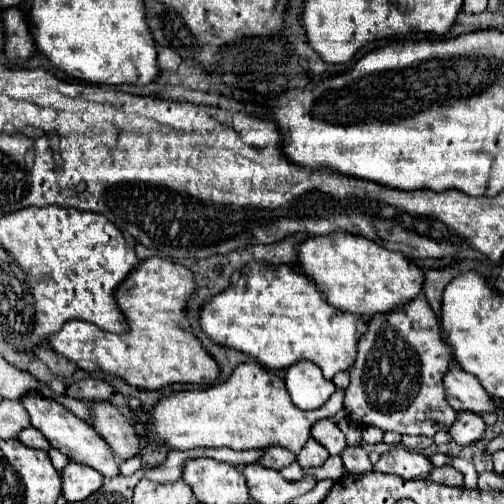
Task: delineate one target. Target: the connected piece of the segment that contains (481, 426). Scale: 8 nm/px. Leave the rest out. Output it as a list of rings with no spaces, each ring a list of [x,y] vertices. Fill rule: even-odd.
[[[467,410],[457,412],[457,420],[447,430],[451,440],[461,446],[469,444],[473,440],[479,440],[483,436],[483,432],[485,432],[485,422],[481,420],[481,416],[475,412],[471,414]]]

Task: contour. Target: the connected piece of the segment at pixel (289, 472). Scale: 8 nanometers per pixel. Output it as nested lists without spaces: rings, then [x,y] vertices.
[[[293,462],[293,464],[285,466],[283,470],[279,470],[279,474],[281,474],[285,480],[301,480],[301,478],[303,478],[303,468],[301,468],[297,462]]]

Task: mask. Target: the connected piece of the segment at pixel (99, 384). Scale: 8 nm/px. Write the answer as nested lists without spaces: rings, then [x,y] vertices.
[[[85,378],[79,382],[73,382],[67,388],[69,398],[77,398],[83,402],[95,402],[95,400],[111,400],[115,394],[115,386],[101,378]]]

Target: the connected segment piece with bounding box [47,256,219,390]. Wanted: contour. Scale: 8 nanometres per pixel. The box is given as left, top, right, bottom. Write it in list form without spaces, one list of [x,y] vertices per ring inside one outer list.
[[[157,256],[147,258],[115,290],[115,300],[127,322],[125,332],[109,334],[93,328],[89,322],[69,320],[57,334],[47,338],[47,346],[81,370],[119,374],[119,378],[135,388],[157,390],[167,384],[211,384],[219,368],[189,330],[183,312],[193,288],[193,274],[183,264]]]

